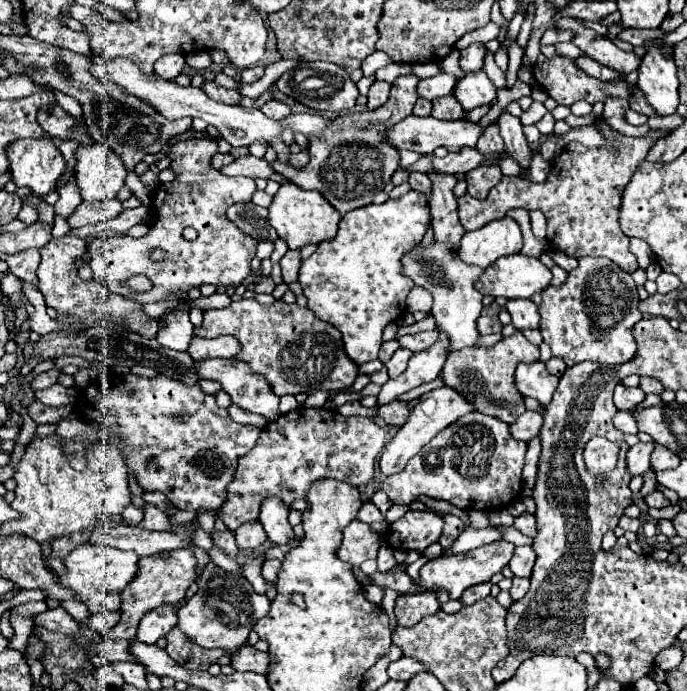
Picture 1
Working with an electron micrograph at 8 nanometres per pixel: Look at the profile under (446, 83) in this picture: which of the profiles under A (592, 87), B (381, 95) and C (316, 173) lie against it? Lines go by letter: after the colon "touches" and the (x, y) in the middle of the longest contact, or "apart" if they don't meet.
A: apart
B: apart
C: touches (416, 88)

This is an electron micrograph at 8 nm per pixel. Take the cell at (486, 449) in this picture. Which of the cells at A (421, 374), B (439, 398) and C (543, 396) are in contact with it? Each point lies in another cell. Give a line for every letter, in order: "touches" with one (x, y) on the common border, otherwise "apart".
A: apart
B: touches (427, 444)
C: apart

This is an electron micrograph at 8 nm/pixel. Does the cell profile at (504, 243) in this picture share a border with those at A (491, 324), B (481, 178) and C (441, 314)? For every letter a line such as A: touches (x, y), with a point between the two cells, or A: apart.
A: apart
B: apart
C: touches (467, 262)

